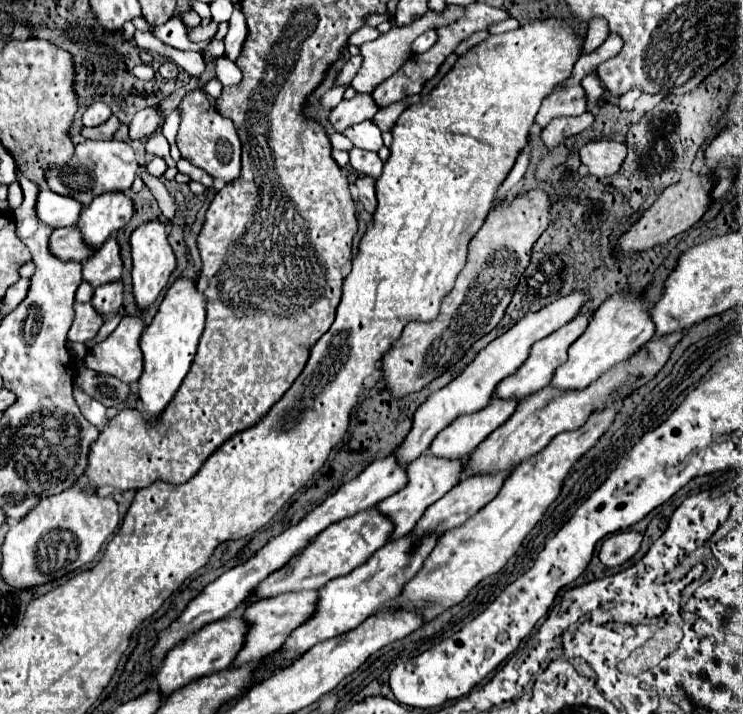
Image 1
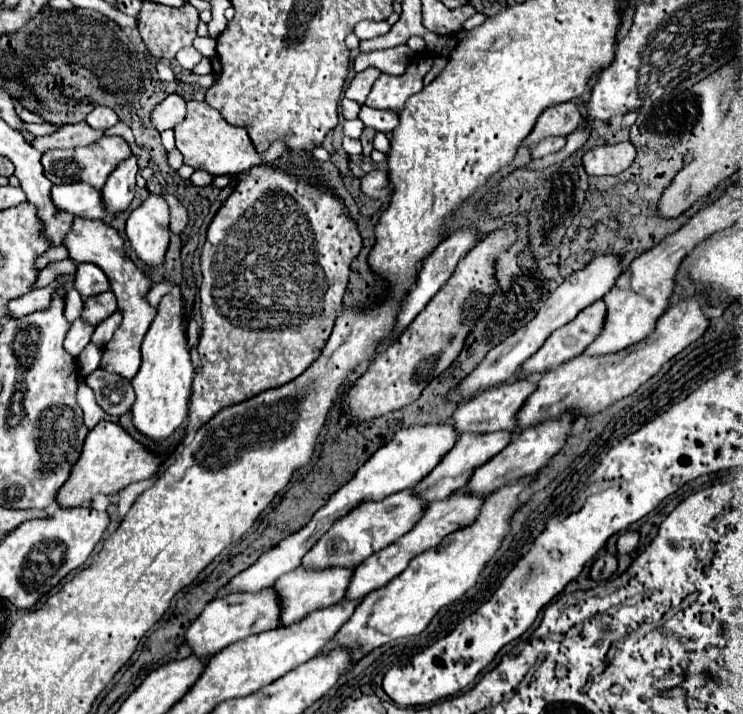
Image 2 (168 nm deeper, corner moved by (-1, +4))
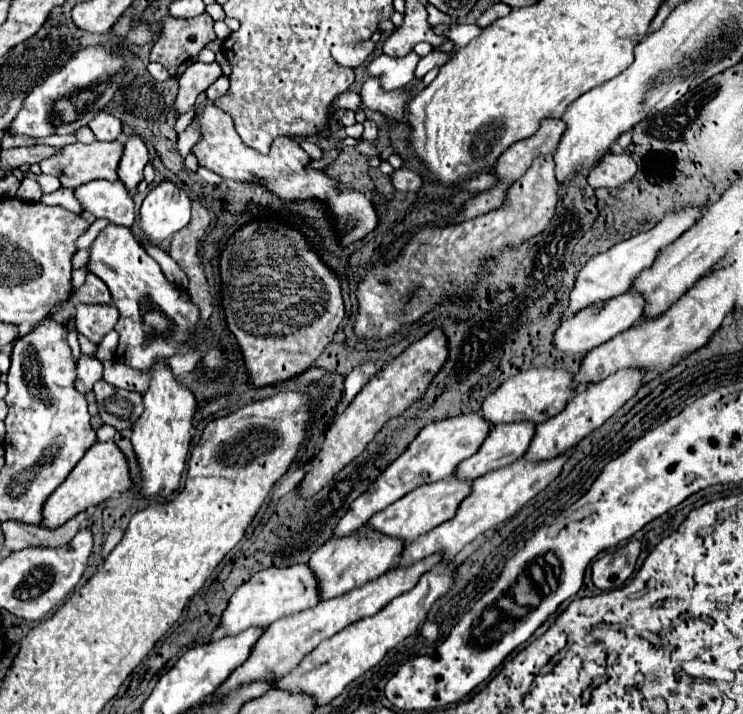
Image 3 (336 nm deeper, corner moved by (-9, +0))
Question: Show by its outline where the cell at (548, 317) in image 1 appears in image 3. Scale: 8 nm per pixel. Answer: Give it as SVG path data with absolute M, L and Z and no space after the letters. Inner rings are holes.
M681 209L677 213L671 213L667 215L663 221L659 221L651 231L647 233L639 233L627 241L621 241L617 245L613 245L609 251L605 253L599 253L595 257L591 257L585 267L579 271L577 275L577 281L575 281L575 287L571 291L571 303L569 307L565 309L565 313L561 315L561 321L567 321L571 319L575 313L579 313L581 309L593 305L593 303L599 303L599 301L609 301L621 293L627 293L631 289L631 283L633 279L653 263L657 251L663 247L663 245L669 245L673 239L677 239L683 231L687 231L689 227L693 227L693 223L699 219L701 211L699 209Z

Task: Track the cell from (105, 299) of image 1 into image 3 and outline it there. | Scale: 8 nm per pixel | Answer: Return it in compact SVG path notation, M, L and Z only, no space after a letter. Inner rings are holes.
M77 305L77 329L95 345L115 327L119 311L115 305Z

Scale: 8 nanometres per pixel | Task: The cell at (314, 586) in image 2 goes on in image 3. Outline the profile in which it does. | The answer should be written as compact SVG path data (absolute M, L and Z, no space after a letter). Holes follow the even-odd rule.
M365 527L353 531L353 535L349 535L345 539L329 539L309 559L309 569L315 573L315 579L317 579L317 585L321 591L321 601L345 595L345 593L353 591L355 587L363 587L365 583L369 583L369 581L377 579L379 575L383 575L385 571L389 571L389 567L393 565L393 559L397 559L397 551L401 547L405 547L403 541L373 533Z

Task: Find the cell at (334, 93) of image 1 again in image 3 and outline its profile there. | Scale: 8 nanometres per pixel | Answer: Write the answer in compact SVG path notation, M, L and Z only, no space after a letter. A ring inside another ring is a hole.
M415 51L407 53L405 57L389 57L383 53L367 63L367 73L371 77L379 77L383 87L399 89L415 79L415 67L419 59L421 57Z

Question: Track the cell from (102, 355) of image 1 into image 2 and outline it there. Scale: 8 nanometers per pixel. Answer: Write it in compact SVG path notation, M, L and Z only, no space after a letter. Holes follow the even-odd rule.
M77 217L75 223L73 223L73 229L63 239L63 243L69 249L69 257L75 263L85 263L85 261L93 263L93 265L101 267L101 271L105 271L107 279L111 281L111 291L117 297L117 303L119 303L117 311L121 311L123 321L117 327L113 339L103 347L101 367L105 371L123 375L125 379L133 379L133 375L139 371L139 363L141 363L141 351L139 349L141 349L143 337L145 337L147 329L151 327L155 313L157 313L155 307L149 305L149 301L145 299L145 295L151 289L151 279L127 257L123 237L117 233L117 229L113 229L105 221Z

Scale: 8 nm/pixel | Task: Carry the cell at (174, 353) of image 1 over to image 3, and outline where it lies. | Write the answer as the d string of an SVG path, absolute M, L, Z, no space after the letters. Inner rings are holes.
M157 357L153 365L149 367L149 373L151 373L149 387L143 393L145 411L133 427L131 443L137 453L141 475L143 475L141 493L169 495L179 487L179 479L185 469L185 459L187 459L189 443L191 443L193 413L197 409L197 401L191 389L187 389L183 383L177 381L165 357Z

